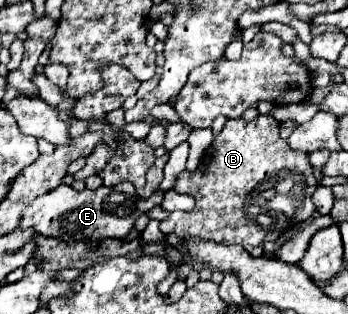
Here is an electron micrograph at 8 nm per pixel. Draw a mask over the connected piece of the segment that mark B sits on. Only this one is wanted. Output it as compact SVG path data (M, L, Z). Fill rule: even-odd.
M258 115L254 121L246 119L228 119L222 133L212 141L206 149L198 171L188 173L182 171L176 179L176 191L188 193L196 199L196 207L190 213L174 211L160 223L162 231L174 231L178 237L200 237L206 241L216 241L222 245L242 245L252 257L262 255L262 245L266 241L276 241L288 227L294 223L304 223L316 211L312 203L312 193L318 187L314 179L314 169L306 153L290 149L288 141L280 137L280 123L274 117Z

